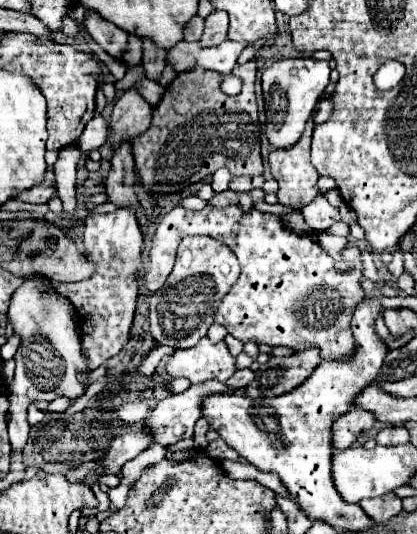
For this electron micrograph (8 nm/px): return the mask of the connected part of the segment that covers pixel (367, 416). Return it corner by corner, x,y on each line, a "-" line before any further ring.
354,407
352,411
344,413
338,417
332,425
332,435
334,435
334,447
336,449
346,449
350,447
364,431
372,429
376,425
376,419
370,411
364,411
360,407

